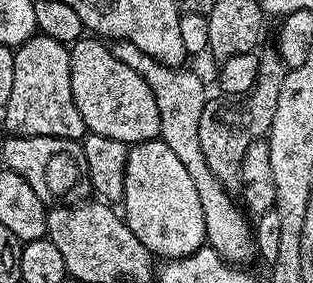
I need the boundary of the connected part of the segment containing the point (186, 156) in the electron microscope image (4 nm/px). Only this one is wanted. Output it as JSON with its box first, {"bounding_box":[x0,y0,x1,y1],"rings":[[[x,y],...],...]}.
{"bounding_box":[111,41,253,263],"rings":[[[129,41],[115,42],[111,51],[115,57],[122,59],[122,63],[126,63],[126,67],[142,75],[146,87],[150,87],[154,95],[154,103],[158,103],[159,140],[164,141],[166,147],[178,155],[178,159],[182,159],[186,171],[190,171],[190,179],[194,179],[198,199],[202,202],[202,219],[206,219],[207,244],[229,263],[244,263],[240,261],[253,259],[253,226],[250,221],[248,223],[249,218],[237,198],[216,178],[214,171],[210,171],[206,155],[202,155],[202,143],[198,143],[198,122],[202,120],[202,107],[206,100],[203,79],[191,73],[188,67],[167,65],[154,59]]]}

